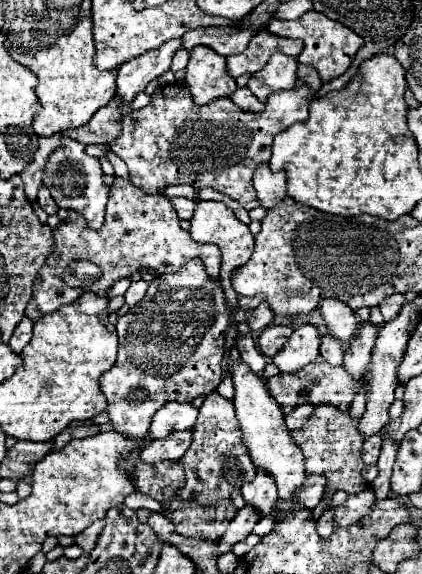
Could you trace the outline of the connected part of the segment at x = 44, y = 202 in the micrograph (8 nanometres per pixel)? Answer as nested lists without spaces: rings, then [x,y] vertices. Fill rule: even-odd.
[[[42,187],[40,193],[38,193],[38,205],[48,213],[48,215],[56,215],[58,213],[58,207],[54,203],[54,199],[48,195],[48,189]]]

